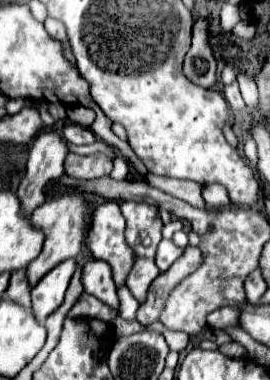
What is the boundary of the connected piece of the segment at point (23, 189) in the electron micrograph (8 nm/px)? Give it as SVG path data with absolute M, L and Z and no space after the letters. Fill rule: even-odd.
M55 131L41 133L35 143L29 149L27 169L21 179L21 187L17 191L21 213L29 217L41 203L45 203L43 189L57 177L61 177L63 171L63 159L69 153L67 143L63 137Z

